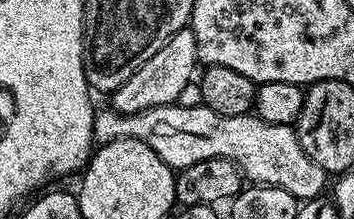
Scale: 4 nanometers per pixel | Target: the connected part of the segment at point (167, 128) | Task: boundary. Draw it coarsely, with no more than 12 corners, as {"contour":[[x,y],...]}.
{"contour":[[178,103],[100,108],[95,141],[144,141],[178,171],[229,159],[300,202],[328,174],[290,125]]}

